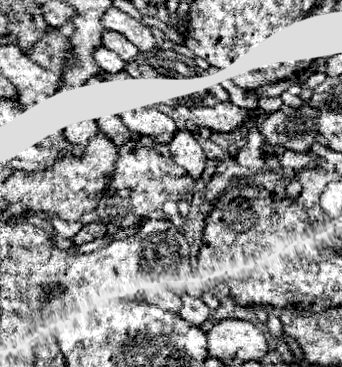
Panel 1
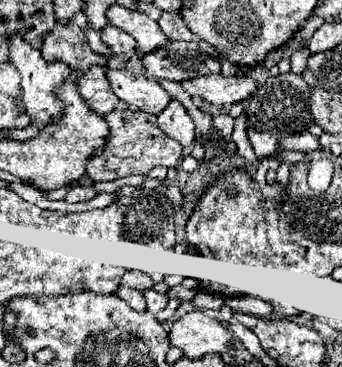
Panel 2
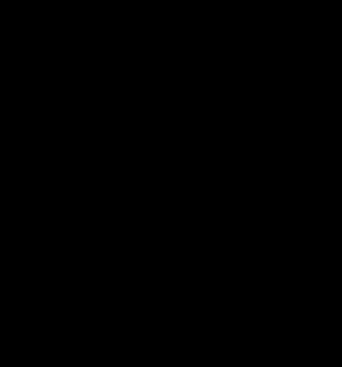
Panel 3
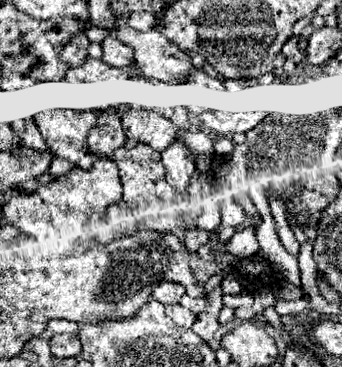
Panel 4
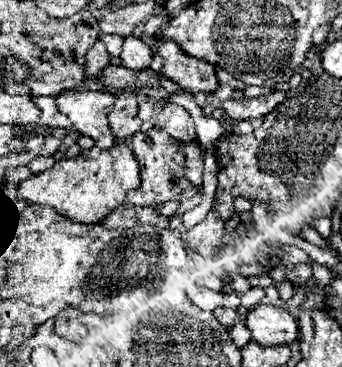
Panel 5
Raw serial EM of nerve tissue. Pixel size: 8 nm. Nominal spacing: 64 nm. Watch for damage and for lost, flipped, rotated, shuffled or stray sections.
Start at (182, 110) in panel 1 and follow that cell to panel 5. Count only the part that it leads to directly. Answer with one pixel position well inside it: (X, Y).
(246, 109)

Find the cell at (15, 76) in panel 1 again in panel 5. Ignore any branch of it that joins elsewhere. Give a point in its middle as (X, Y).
(89, 110)

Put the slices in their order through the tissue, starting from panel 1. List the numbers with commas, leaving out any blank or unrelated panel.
1, 2, 4, 5

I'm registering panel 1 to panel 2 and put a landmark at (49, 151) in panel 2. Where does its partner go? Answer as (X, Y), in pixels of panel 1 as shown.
(72, 184)

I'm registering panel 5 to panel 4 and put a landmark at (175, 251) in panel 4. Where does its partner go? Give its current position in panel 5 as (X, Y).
(180, 238)

